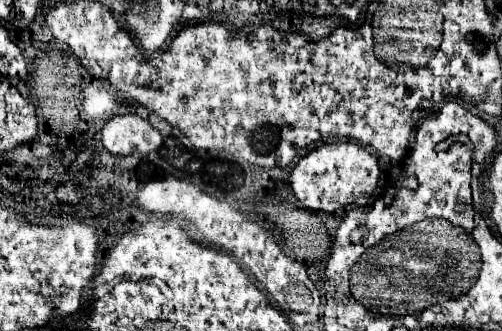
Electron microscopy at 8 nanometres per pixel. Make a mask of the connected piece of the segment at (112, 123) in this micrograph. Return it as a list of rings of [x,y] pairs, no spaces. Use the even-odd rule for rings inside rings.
[[[120,114],[120,116],[114,116],[102,128],[102,144],[104,144],[104,148],[110,154],[133,154],[134,152],[138,152],[142,155],[148,155],[160,149],[162,140],[164,140],[162,134],[156,128],[152,128],[138,114]]]

